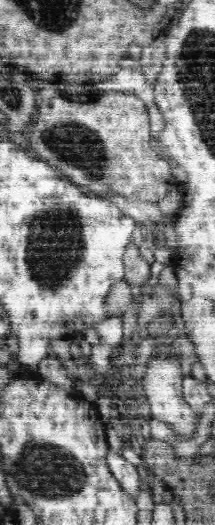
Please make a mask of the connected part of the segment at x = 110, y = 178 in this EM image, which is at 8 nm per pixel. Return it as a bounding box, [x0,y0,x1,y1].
[28,92,178,203]

